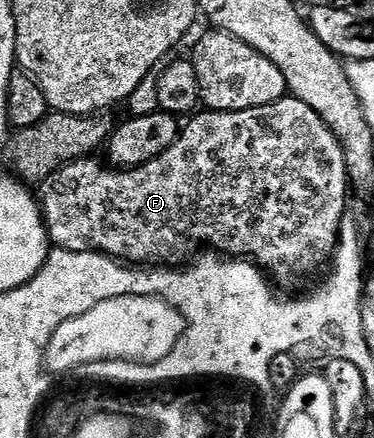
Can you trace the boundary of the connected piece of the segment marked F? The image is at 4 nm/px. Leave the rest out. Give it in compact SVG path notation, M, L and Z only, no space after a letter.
M291 95L246 111L220 113L200 111L189 125L185 124L181 128L180 136L170 148L159 153L154 160L148 161L145 165L133 165L121 171L107 164L104 166L102 162L95 161L97 158L91 155L62 166L43 186L45 189L44 197L42 196L42 212L48 240L55 248L67 249L70 253L107 253L108 256L125 263L172 263L175 262L175 257L182 256L191 245L208 245L204 247L211 247L227 256L254 260L267 274L273 278L276 276L280 281L296 281L300 275L316 272L329 260L337 246L339 227L346 205L343 205L343 195L330 181L334 165L329 155L337 154L339 149L335 135L320 118L319 113Z

